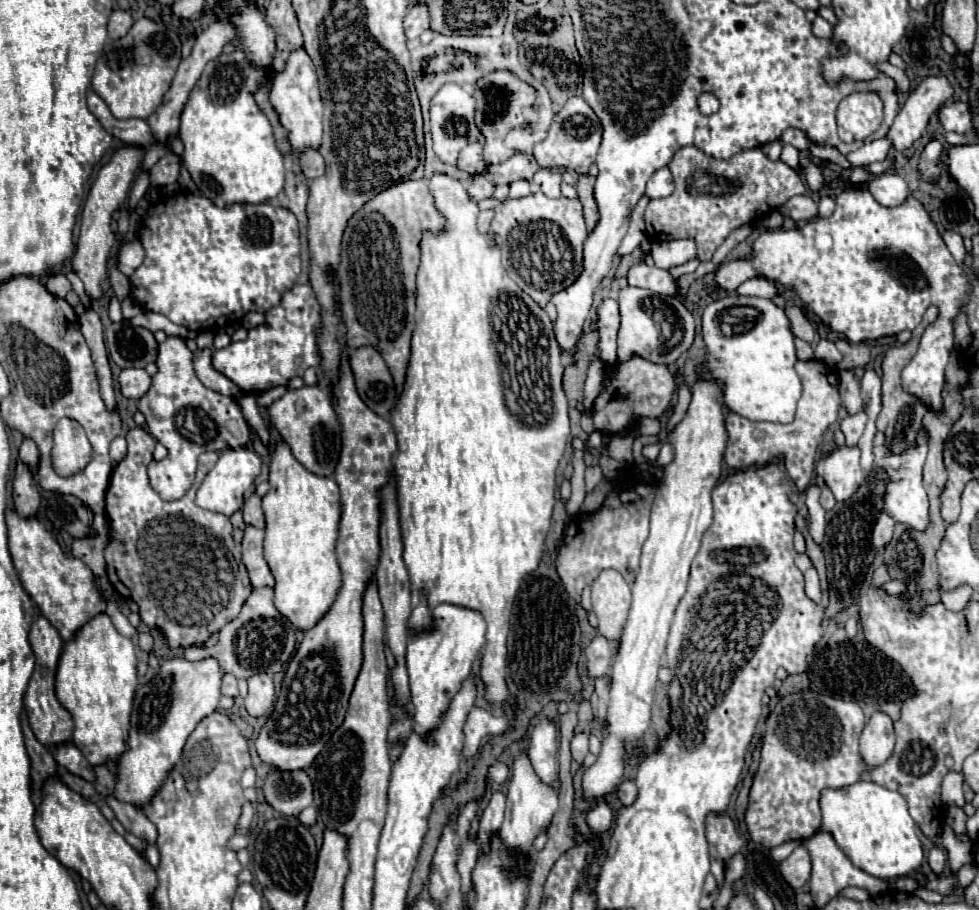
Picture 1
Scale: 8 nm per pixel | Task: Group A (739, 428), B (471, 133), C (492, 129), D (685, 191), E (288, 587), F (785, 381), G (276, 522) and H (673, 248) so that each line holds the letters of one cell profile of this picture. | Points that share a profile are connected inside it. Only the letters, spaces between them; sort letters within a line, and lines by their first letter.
A
B
C
D
E G
F
H

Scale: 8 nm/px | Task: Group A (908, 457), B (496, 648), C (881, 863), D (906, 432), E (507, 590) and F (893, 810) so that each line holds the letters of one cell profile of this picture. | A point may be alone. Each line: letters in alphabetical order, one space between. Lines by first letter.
A
B E
C F
D

